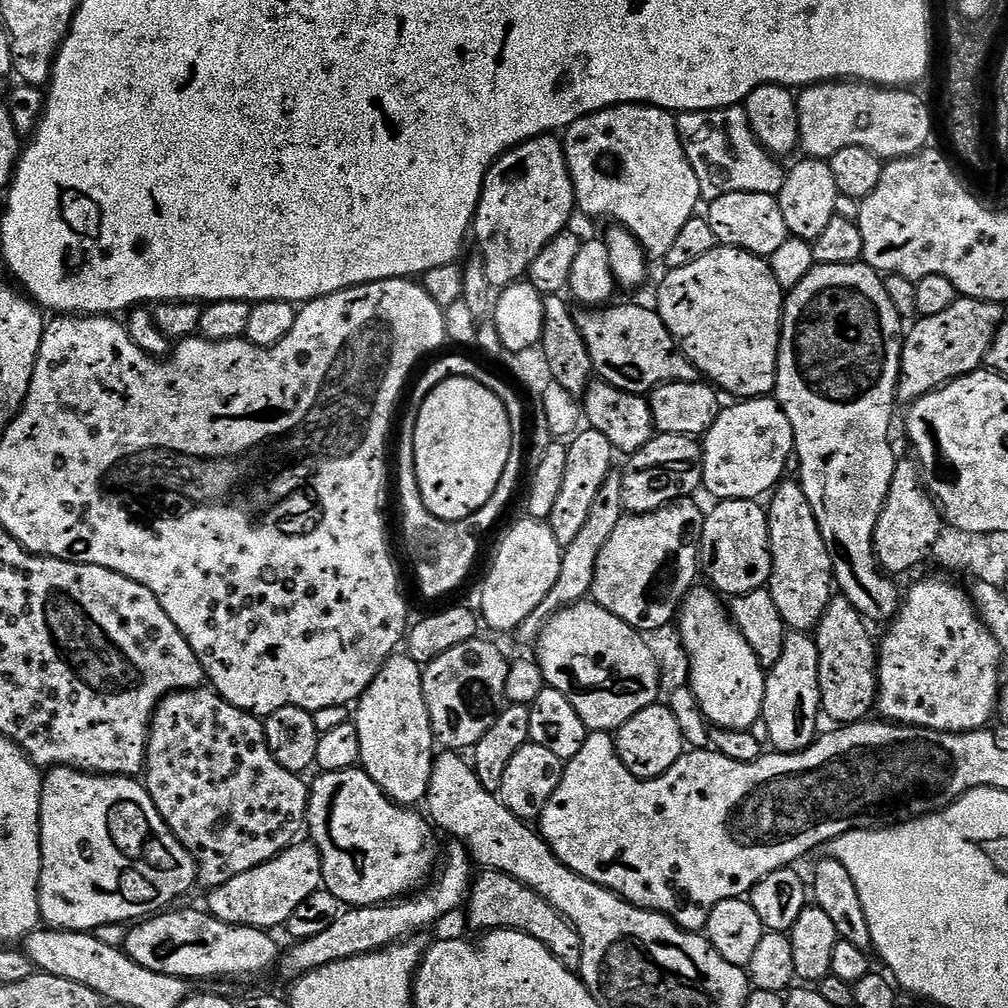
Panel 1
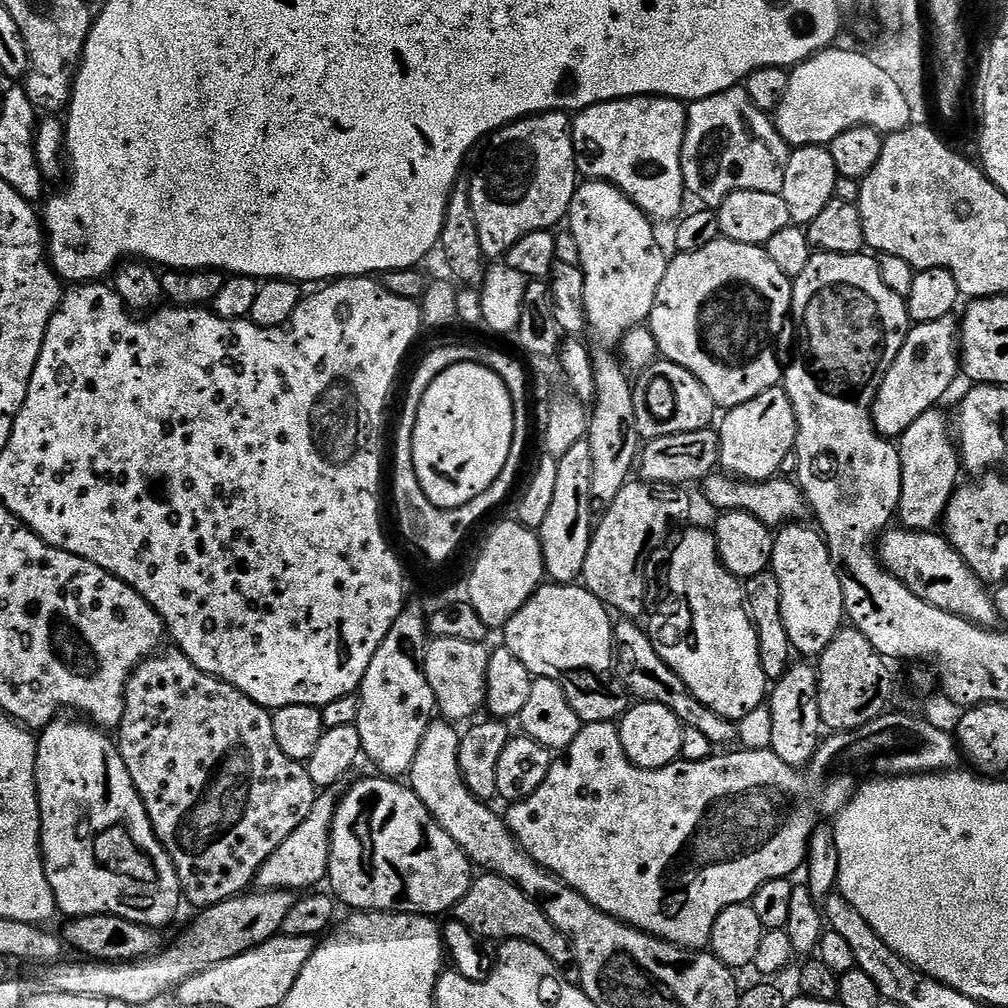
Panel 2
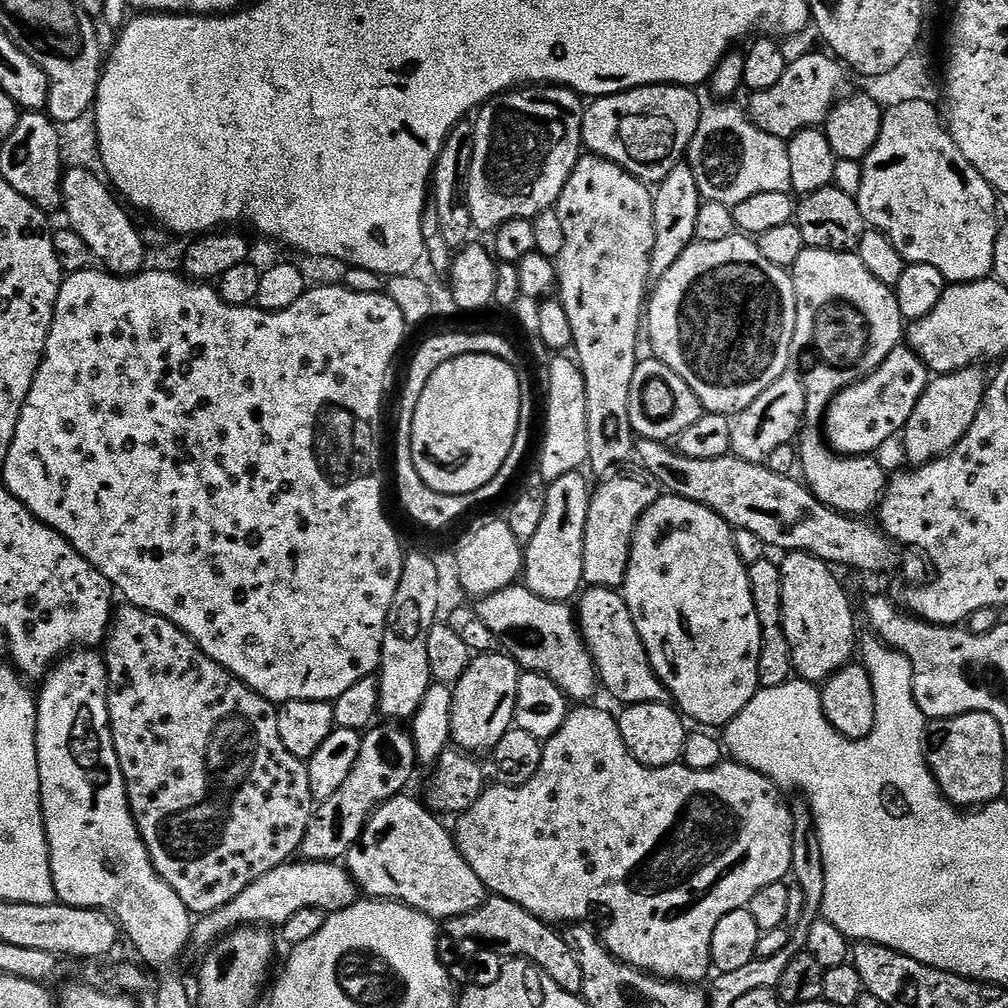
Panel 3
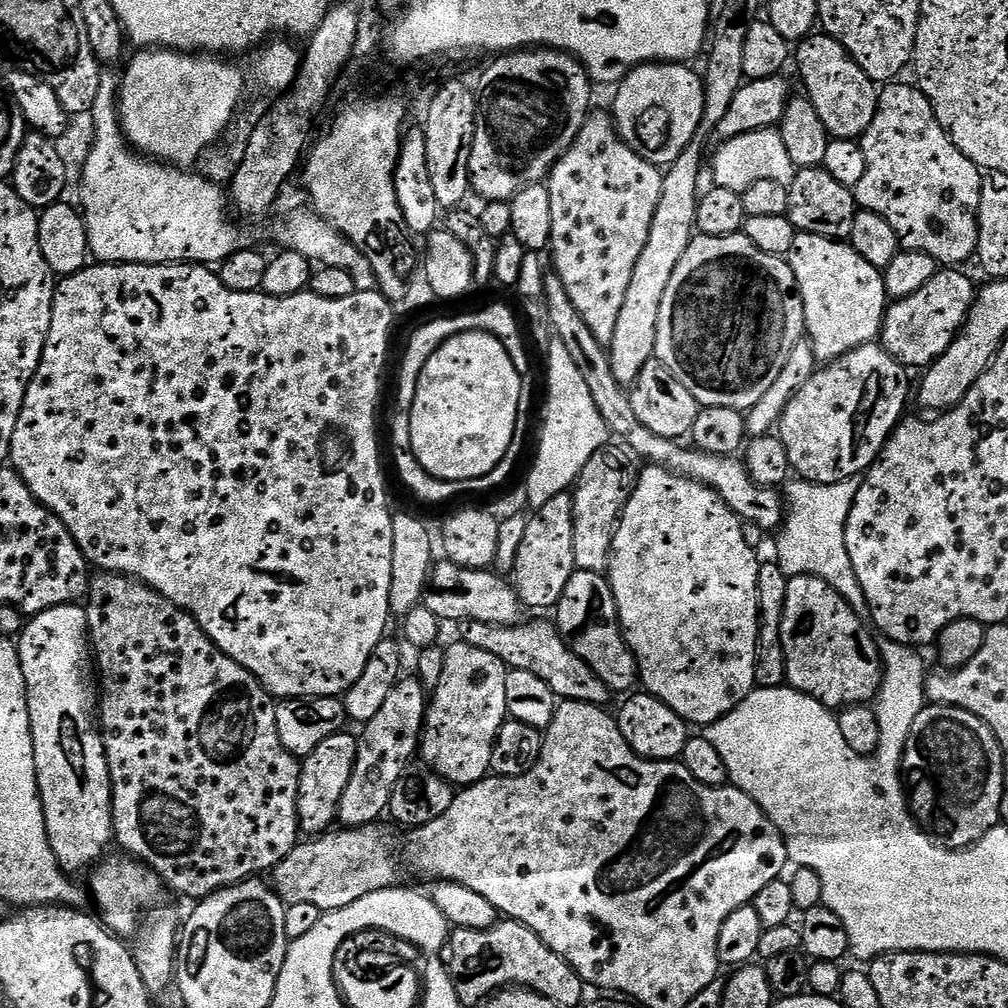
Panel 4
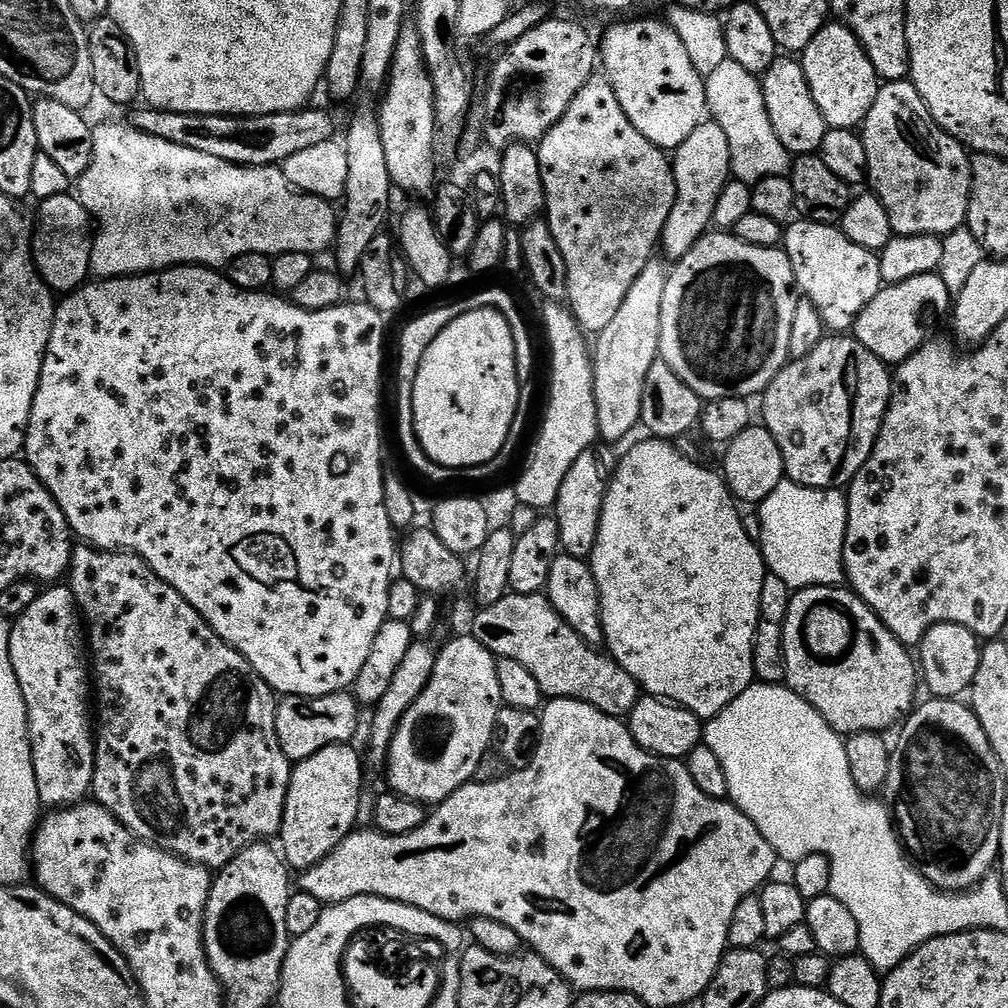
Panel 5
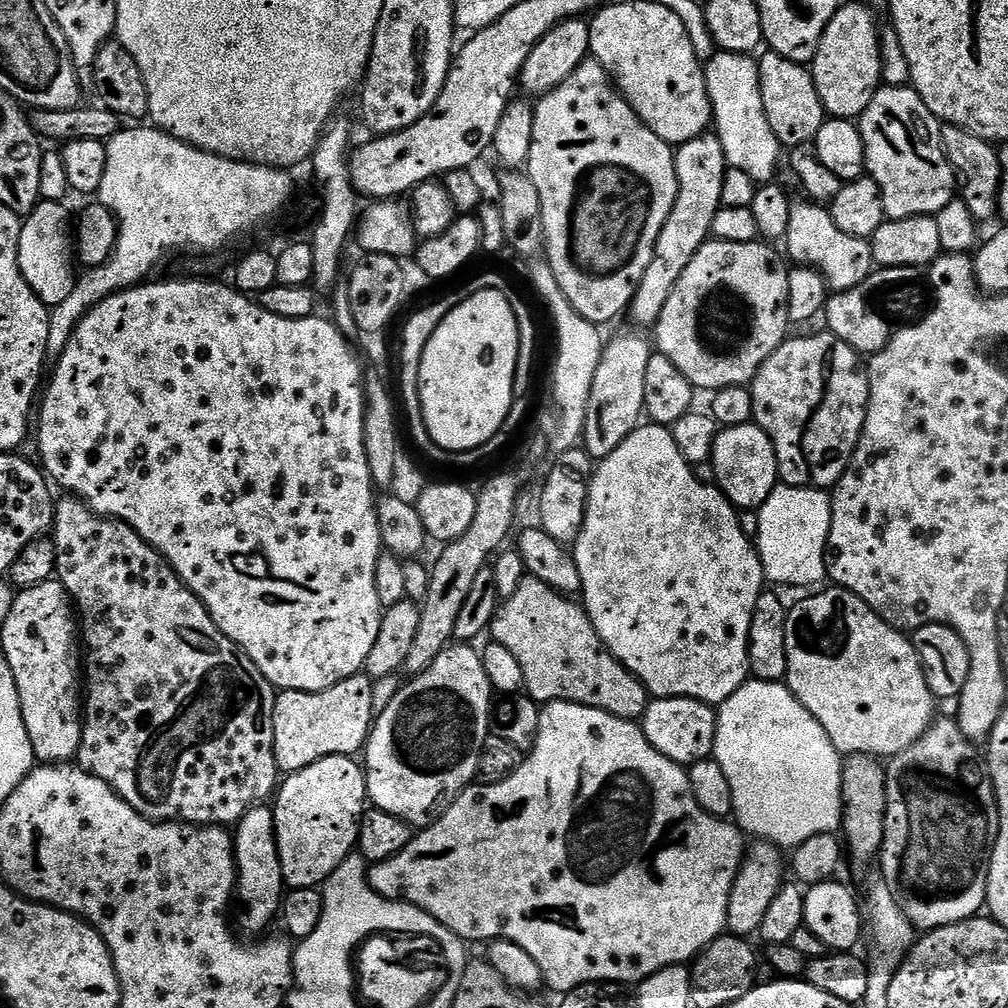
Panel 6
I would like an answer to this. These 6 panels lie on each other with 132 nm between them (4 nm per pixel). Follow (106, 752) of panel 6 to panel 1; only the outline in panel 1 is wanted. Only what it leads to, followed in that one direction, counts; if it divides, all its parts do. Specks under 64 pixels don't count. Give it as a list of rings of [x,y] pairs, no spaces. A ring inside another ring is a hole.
[[[211,687],[172,692],[152,712],[142,783],[158,814],[162,814],[162,822],[196,859],[196,878],[204,890],[222,886],[222,882],[270,862],[294,843],[308,819],[310,784],[304,779],[301,773],[278,766],[274,754],[270,754],[261,717],[226,702]]]

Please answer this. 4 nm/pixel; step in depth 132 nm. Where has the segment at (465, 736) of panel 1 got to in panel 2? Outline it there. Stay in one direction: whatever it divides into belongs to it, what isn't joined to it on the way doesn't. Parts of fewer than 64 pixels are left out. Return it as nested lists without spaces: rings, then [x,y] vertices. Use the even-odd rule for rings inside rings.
[[[435,638],[424,649],[424,673],[434,690],[439,715],[449,722],[471,721],[488,698],[488,661],[484,644],[462,642],[462,638]]]

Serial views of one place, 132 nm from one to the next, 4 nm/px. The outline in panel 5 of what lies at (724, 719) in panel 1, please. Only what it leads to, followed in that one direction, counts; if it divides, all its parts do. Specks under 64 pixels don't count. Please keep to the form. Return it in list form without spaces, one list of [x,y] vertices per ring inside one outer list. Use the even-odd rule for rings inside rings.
[[[647,438],[641,444],[636,444],[628,453],[623,453],[622,459],[619,461],[616,475],[613,476],[611,484],[608,485],[608,493],[604,499],[604,509],[602,510],[602,518],[598,526],[598,542],[594,546],[590,563],[592,566],[592,573],[598,582],[598,594],[600,595],[600,621],[604,627],[604,644],[607,651],[610,653],[613,660],[617,660],[626,670],[626,674],[630,674],[635,678],[637,684],[647,695],[654,696],[658,700],[666,700],[669,704],[679,704],[681,708],[690,710],[694,715],[701,718],[711,718],[719,714],[722,710],[726,710],[726,706],[732,703],[747,690],[751,688],[754,683],[756,671],[754,670],[754,642],[756,641],[756,627],[760,621],[760,603],[762,602],[762,582],[766,575],[766,565],[764,563],[764,553],[760,551],[759,543],[751,540],[746,530],[743,529],[743,515],[738,507],[737,501],[734,499],[731,492],[728,490],[728,485],[724,483],[719,475],[716,476],[708,468],[703,468],[700,464],[695,464],[688,456],[683,456],[675,447],[675,443],[662,440],[659,438]]]

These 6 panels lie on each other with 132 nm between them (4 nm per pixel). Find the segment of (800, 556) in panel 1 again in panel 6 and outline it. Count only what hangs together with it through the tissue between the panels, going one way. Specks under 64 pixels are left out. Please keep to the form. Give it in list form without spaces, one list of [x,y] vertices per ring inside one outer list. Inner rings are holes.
[[[828,586],[808,595],[812,594],[813,596],[798,601],[796,605],[793,603],[788,609],[786,618],[786,658],[788,659],[786,686],[794,694],[794,698],[798,698],[798,702],[802,702],[802,706],[806,706],[806,710],[810,710],[810,714],[814,714],[814,718],[820,723],[822,730],[826,730],[830,742],[844,756],[866,754],[877,758],[891,758],[902,754],[902,750],[906,750],[906,746],[914,746],[914,742],[918,742],[918,738],[922,738],[922,734],[926,734],[926,730],[937,715],[936,707],[938,707],[924,677],[924,667],[920,665],[915,646],[901,629],[891,628],[874,609],[866,606],[866,602],[862,602],[862,598],[858,598],[854,593],[847,592],[844,588]]]

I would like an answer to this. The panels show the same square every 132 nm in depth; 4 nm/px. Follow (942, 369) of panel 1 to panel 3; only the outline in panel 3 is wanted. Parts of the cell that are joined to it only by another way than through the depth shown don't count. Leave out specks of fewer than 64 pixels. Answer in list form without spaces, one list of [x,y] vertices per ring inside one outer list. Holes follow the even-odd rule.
[[[901,346],[893,350],[874,374],[859,380],[832,401],[826,413],[826,436],[831,447],[850,456],[876,454],[887,440],[895,436],[897,439],[903,433],[910,414],[914,414],[914,406],[918,406],[918,398],[928,388],[929,379],[927,365],[913,348]]]

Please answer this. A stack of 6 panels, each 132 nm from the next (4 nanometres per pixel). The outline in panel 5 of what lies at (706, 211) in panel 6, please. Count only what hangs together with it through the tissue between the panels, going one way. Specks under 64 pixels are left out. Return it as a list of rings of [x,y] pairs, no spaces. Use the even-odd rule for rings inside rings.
[[[702,122],[694,134],[690,134],[690,138],[686,138],[686,142],[674,150],[670,163],[676,179],[676,201],[670,210],[670,218],[666,218],[659,245],[662,252],[665,252],[663,255],[675,262],[690,254],[690,250],[713,227],[718,194],[722,194],[729,180],[733,179],[730,142],[726,138],[726,130],[722,130],[722,126],[715,122]]]

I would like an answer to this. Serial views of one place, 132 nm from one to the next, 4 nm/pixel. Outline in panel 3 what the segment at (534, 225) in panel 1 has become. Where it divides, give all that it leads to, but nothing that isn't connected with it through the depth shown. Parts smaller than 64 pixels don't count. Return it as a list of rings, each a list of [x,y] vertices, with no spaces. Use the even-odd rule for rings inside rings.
[[[558,84],[521,86],[493,96],[479,109],[474,120],[476,145],[468,175],[468,205],[473,229],[495,233],[511,220],[535,220],[538,214],[555,209],[562,190],[582,155],[585,101],[579,92]]]

